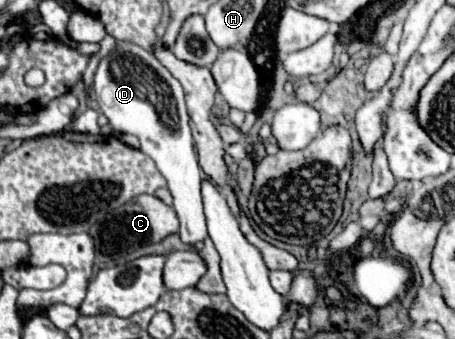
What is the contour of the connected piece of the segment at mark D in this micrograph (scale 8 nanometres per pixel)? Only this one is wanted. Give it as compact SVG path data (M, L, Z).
M118 42L116 50L108 56L102 58L98 64L98 70L94 74L94 90L96 90L96 102L100 110L106 114L110 120L108 126L102 128L104 134L110 134L112 130L118 130L122 134L134 134L140 140L140 150L148 154L162 176L168 180L168 190L174 196L174 210L180 220L180 238L186 244L196 244L208 236L206 230L206 220L204 220L204 208L202 208L202 168L196 158L196 148L192 140L192 132L188 126L188 112L184 106L184 90L180 82L156 60L156 56L148 50L144 50L138 44L132 42Z

